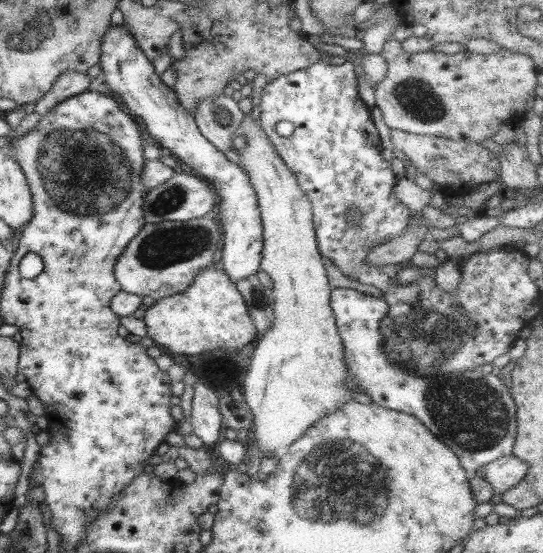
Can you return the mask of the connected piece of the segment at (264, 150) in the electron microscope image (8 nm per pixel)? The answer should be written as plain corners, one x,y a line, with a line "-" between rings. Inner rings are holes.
245,108
245,118
242,120
242,134
241,136
246,139
246,148
239,150
240,166
242,171
250,178
250,183
256,192
258,199
258,206
261,214
261,223
263,226
263,252
261,261
261,271
268,273
273,280
272,290
275,294
275,307
274,307
274,322
271,325
271,329
258,339
258,345
255,348
254,355
250,362
250,368
248,374
246,374
246,380
243,384
243,394
246,404
250,407
253,414
253,428
251,428
251,439
255,439
255,443
258,444
258,450
262,456
267,456
267,452
274,452
278,448
289,447
293,442
296,442
315,422
318,422
322,417
338,410
344,403
352,401
352,390
345,384
348,384
349,370
345,361
344,347
342,344
343,339
339,335
336,319
331,307
331,290
328,276
326,275
325,260
318,249
318,243
313,223
313,208
310,199
299,187
298,180
294,172
290,172
288,165
282,160
274,144
268,140
264,130
260,128
260,122
254,120
249,115
249,109

